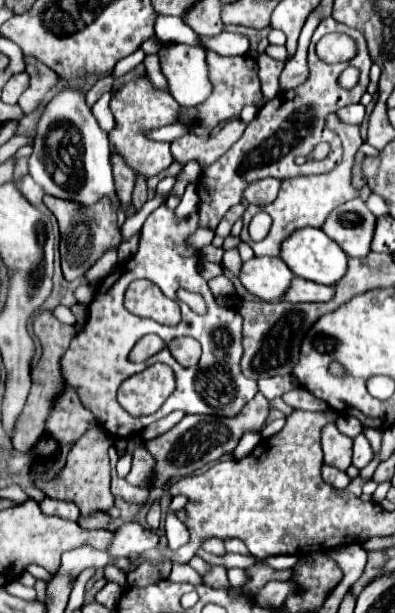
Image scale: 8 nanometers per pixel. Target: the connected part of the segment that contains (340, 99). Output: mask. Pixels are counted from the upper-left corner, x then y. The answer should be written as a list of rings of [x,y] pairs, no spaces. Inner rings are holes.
[[[333,17],[321,21],[313,33],[313,39],[309,45],[309,69],[311,69],[309,79],[303,85],[299,85],[297,89],[287,91],[287,93],[279,93],[275,99],[271,99],[267,105],[263,105],[261,113],[257,113],[257,117],[247,125],[241,139],[201,175],[199,185],[197,185],[197,195],[201,199],[201,205],[199,205],[201,227],[215,229],[219,225],[219,221],[223,219],[223,215],[233,205],[241,203],[243,191],[247,189],[247,185],[257,179],[263,179],[263,177],[289,179],[289,177],[297,177],[297,175],[325,173],[325,171],[333,169],[341,161],[341,141],[333,131],[325,129],[325,115],[331,111],[337,111],[345,105],[357,103],[361,99],[361,95],[367,91],[367,85],[369,85],[371,63],[373,61],[367,51],[367,41],[361,31],[351,29],[351,27],[335,21]],[[333,31],[341,31],[345,35],[351,35],[359,43],[359,53],[355,59],[351,59],[347,63],[329,65],[317,57],[315,43],[323,35],[333,33]],[[349,65],[357,67],[361,71],[361,77],[353,89],[343,89],[337,85],[337,77]],[[319,143],[329,143],[329,155],[325,159],[321,159],[321,161],[307,159],[305,165],[295,165],[295,157],[299,157],[299,155],[309,157]]]

